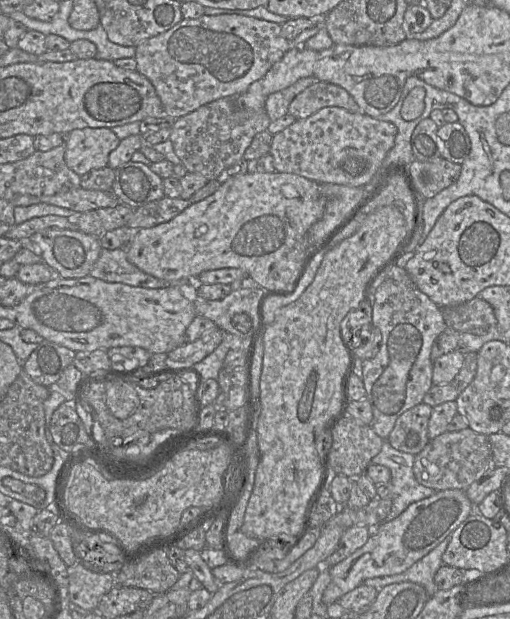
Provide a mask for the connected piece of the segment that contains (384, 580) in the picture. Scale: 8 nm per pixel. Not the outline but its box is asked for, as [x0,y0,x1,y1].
[364,536,450,598]

